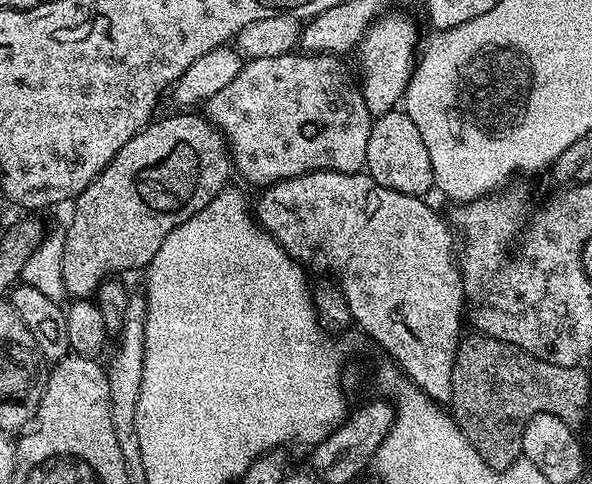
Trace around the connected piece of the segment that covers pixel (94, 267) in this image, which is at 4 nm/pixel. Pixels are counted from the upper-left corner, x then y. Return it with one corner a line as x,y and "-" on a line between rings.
196,112
176,113
180,114
172,114
169,118
157,117
137,132
74,200
73,206
76,207
72,210
72,223
68,230
63,231
62,280
65,295
73,299
88,298
95,295
105,278
123,275
123,270
148,267
158,248
162,248
162,240
166,240
178,224
206,208
206,204
210,204
210,200
229,185
228,173
231,175
234,167
223,134
207,117
200,115
199,118

